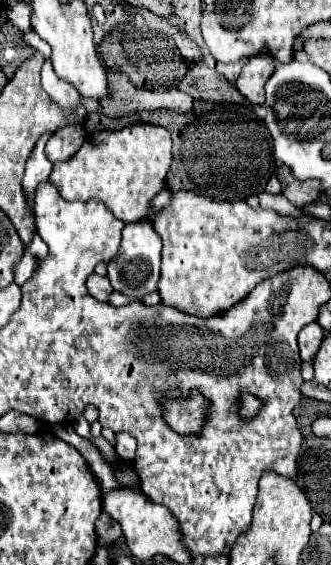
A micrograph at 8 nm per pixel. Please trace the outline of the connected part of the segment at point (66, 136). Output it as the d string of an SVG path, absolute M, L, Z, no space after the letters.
M80 123L74 125L66 125L64 129L56 131L45 145L45 153L52 163L66 161L72 155L76 155L76 151L80 149L80 145L86 139L86 131Z

